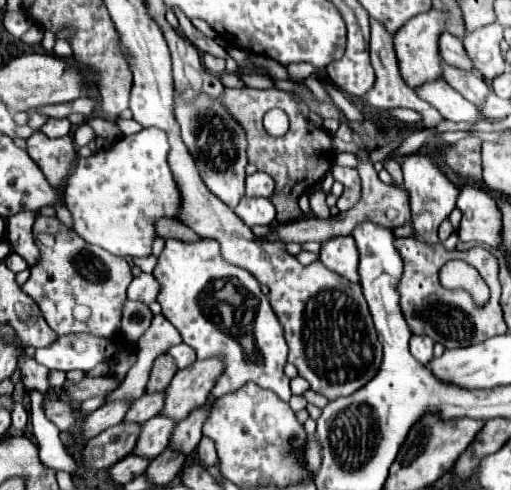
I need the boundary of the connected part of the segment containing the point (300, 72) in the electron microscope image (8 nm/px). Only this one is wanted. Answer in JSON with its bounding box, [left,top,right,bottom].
[288,64,316,80]

